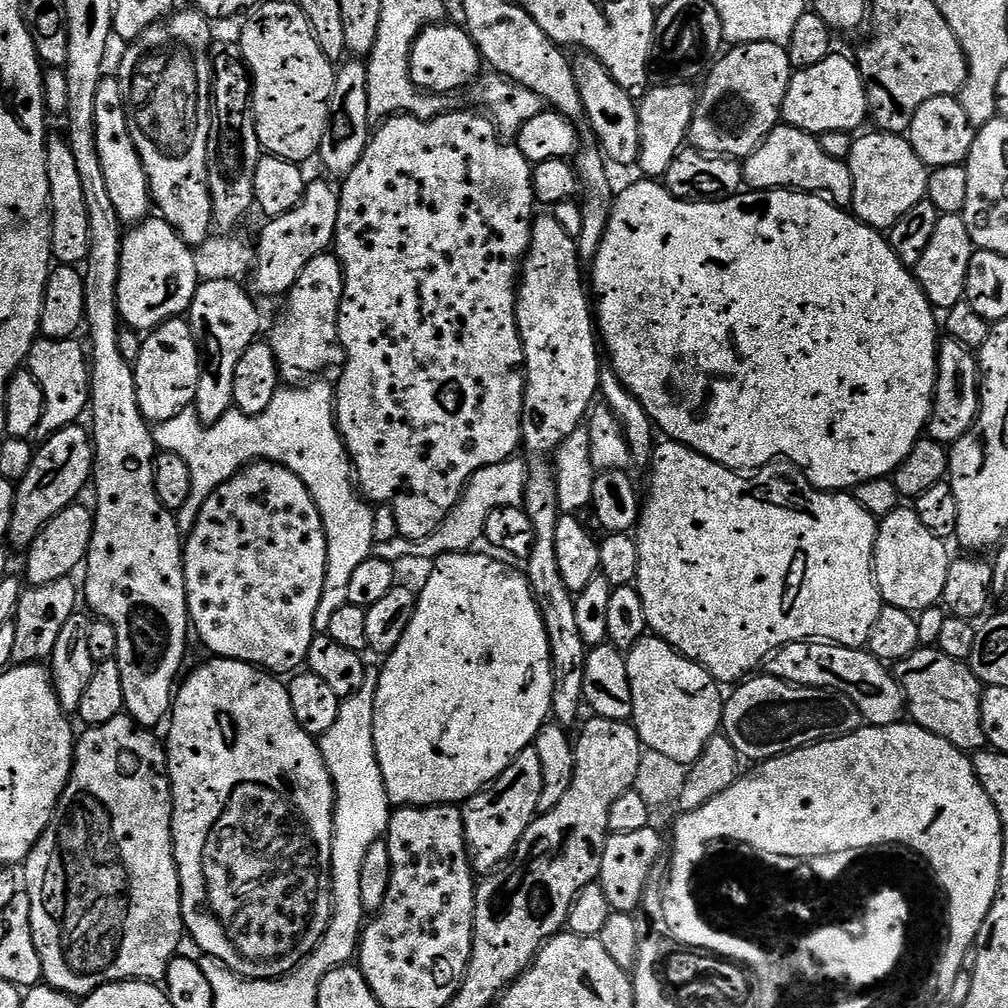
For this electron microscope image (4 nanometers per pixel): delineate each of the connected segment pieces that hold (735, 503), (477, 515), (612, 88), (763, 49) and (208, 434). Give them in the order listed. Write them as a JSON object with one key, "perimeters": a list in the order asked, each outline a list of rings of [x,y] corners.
{"perimeters":[[[[665,439],[657,443],[652,452],[652,481],[648,484],[648,497],[642,500],[640,518],[634,529],[638,546],[638,574],[634,585],[642,598],[642,606],[646,614],[649,629],[661,640],[665,640],[671,648],[675,648],[695,664],[700,664],[721,685],[735,685],[745,678],[751,677],[756,668],[765,663],[772,653],[787,644],[799,640],[823,640],[833,644],[841,644],[847,648],[864,648],[870,638],[870,630],[874,630],[874,622],[878,622],[878,614],[885,608],[876,585],[876,530],[877,517],[869,514],[856,501],[855,495],[843,492],[821,492],[819,488],[803,486],[799,488],[788,480],[764,470],[759,474],[741,474],[731,472],[726,466],[698,454],[685,444],[676,440]]],[[[520,458],[503,460],[494,466],[478,470],[464,485],[458,502],[432,535],[421,540],[407,540],[405,536],[392,534],[389,540],[379,541],[379,559],[395,565],[399,560],[431,561],[437,554],[445,552],[473,551],[479,545],[476,543],[485,539],[486,522],[495,508],[519,508],[523,505],[529,475],[530,468],[527,468]]],[[[581,51],[571,57],[574,86],[582,98],[584,116],[597,136],[599,147],[613,165],[635,165],[640,159],[640,114],[637,101],[625,88],[614,82],[611,72],[589,52]]],[[[770,42],[738,44],[729,47],[710,71],[704,92],[702,88],[696,101],[691,147],[712,156],[746,158],[781,123],[786,90],[794,71],[787,47]]],[[[316,378],[299,386],[281,386],[262,414],[251,416],[233,410],[207,426],[195,411],[189,410],[155,425],[154,435],[160,452],[178,454],[178,458],[190,466],[190,497],[175,515],[182,534],[192,531],[206,498],[214,494],[218,486],[234,478],[241,468],[247,468],[250,462],[270,460],[274,464],[281,464],[302,481],[306,490],[310,490],[318,506],[328,543],[328,582],[322,586],[322,602],[318,602],[314,626],[317,633],[327,633],[330,617],[348,603],[350,577],[358,566],[362,566],[362,562],[373,555],[374,541],[377,539],[373,505],[361,495],[354,483],[348,447],[340,437],[340,429],[336,427],[333,385],[327,384],[324,378]]]]}

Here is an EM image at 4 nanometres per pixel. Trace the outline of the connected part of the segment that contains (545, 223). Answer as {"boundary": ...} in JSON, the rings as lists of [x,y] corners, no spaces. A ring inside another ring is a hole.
{"boundary":[[[537,215],[532,222],[530,246],[522,261],[516,289],[516,321],[524,347],[526,373],[520,434],[523,447],[532,452],[555,453],[560,444],[585,423],[600,391],[602,352],[598,347],[598,329],[594,323],[594,308],[586,287],[586,276],[580,273],[580,267],[582,261],[576,250],[576,237],[562,230],[562,222],[558,222],[555,215]]]}

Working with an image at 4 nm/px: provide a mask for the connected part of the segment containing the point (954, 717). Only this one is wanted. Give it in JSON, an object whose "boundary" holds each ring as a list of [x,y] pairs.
{"boundary":[[[921,646],[905,660],[895,661],[894,675],[904,692],[907,715],[915,723],[969,754],[985,747],[980,709],[982,685],[965,661],[950,658],[939,647]]]}

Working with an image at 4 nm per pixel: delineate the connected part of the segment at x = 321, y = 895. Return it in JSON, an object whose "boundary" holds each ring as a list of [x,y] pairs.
{"boundary":[[[209,659],[209,664],[196,668],[188,677],[183,677],[178,691],[174,696],[174,703],[170,713],[168,728],[168,740],[166,739],[166,755],[168,758],[168,778],[172,782],[172,849],[176,855],[176,869],[180,875],[180,905],[184,915],[184,926],[187,935],[192,935],[192,940],[201,948],[204,956],[214,957],[219,964],[243,976],[245,980],[279,980],[293,972],[304,963],[304,959],[311,954],[324,939],[328,932],[328,923],[332,921],[332,839],[334,838],[334,814],[336,813],[336,791],[330,778],[330,770],[320,753],[319,743],[313,737],[306,734],[298,726],[298,718],[294,718],[294,710],[290,706],[290,694],[288,685],[283,679],[277,678],[273,673],[265,672],[263,668],[256,668],[246,662],[237,660]]]}

